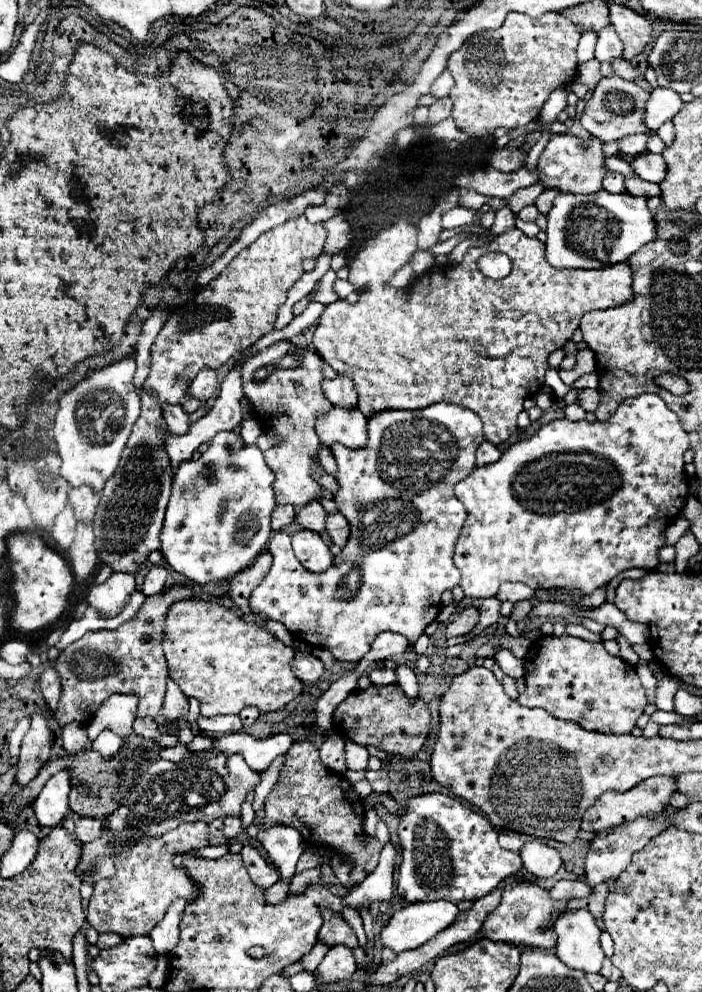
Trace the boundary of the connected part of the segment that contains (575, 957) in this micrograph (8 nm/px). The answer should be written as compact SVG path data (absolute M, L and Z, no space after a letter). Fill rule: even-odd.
M570 911L556 919L554 931L558 935L556 955L574 969L586 973L600 973L604 951L600 947L600 927L586 911Z

